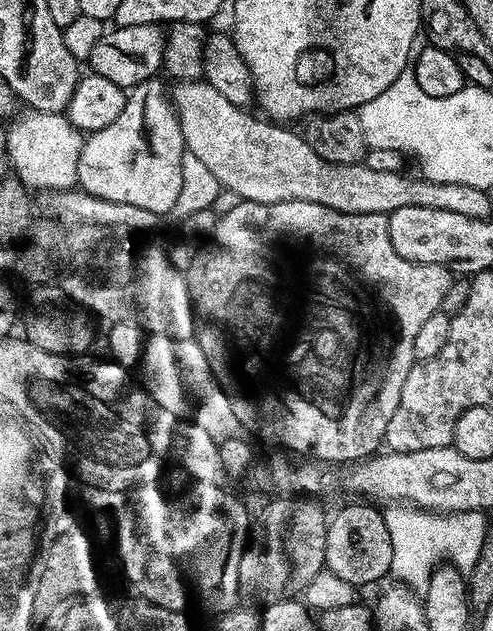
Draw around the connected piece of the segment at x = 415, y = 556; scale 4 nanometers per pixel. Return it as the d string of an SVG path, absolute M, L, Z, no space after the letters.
M387 505L382 508L382 512L393 545L390 572L399 578L396 580L402 586L422 593L427 590L427 582L434 568L444 561L451 565L463 565L466 561L467 527L474 525L476 512L436 513L410 505Z

